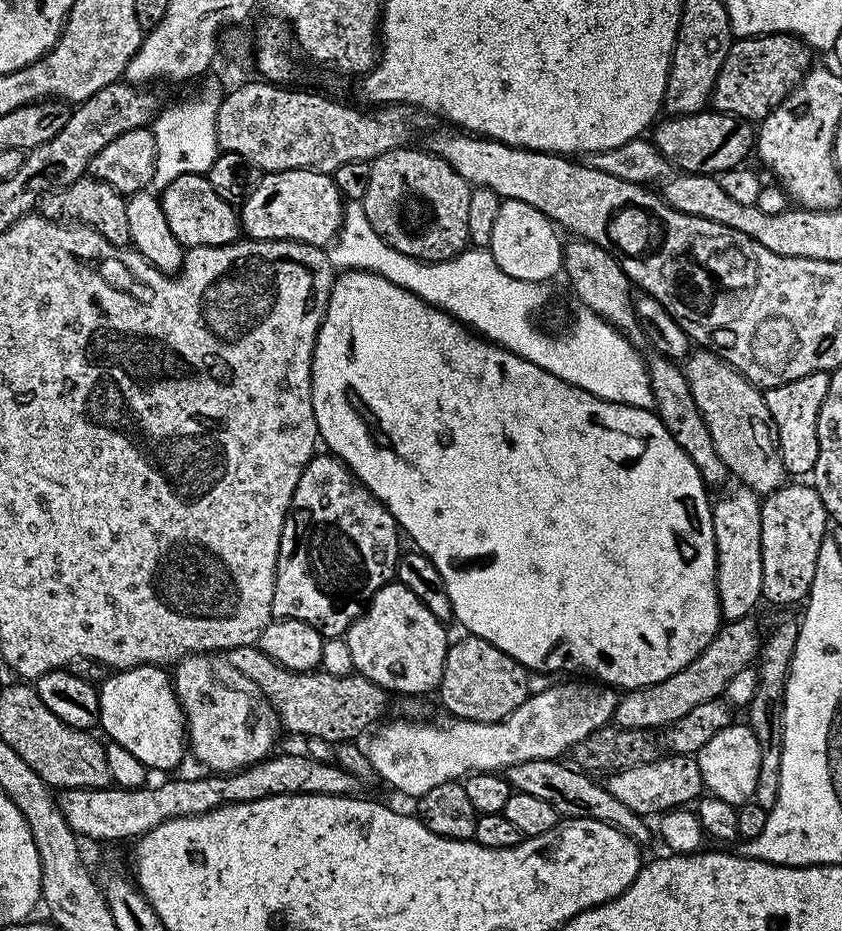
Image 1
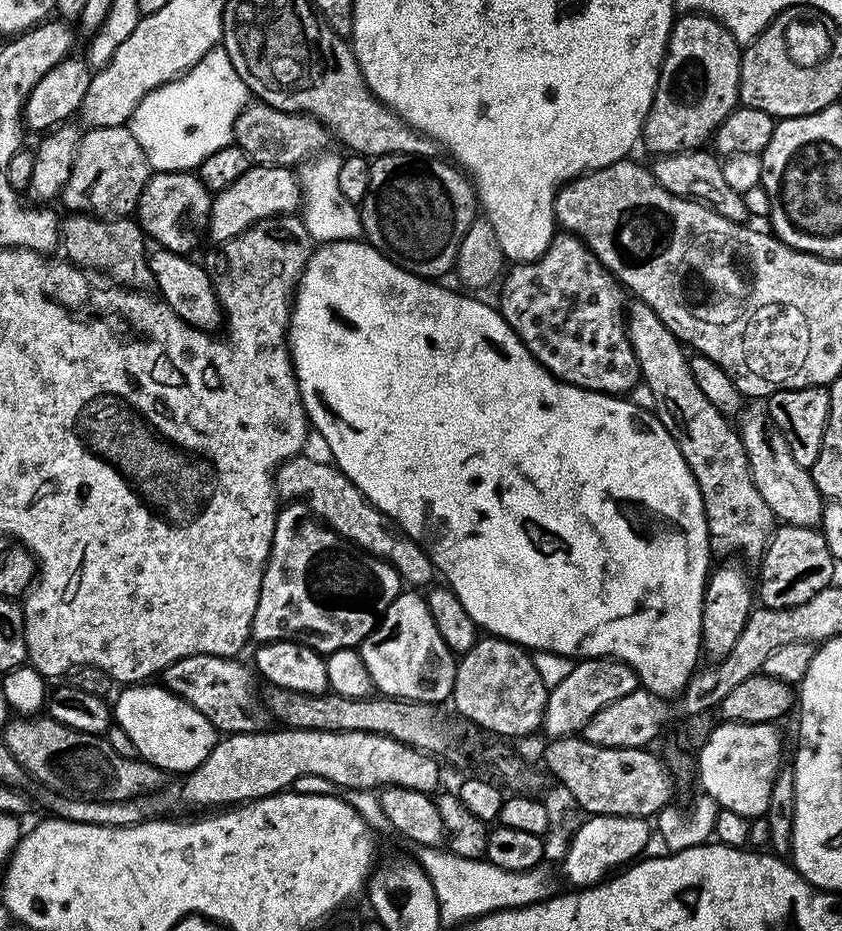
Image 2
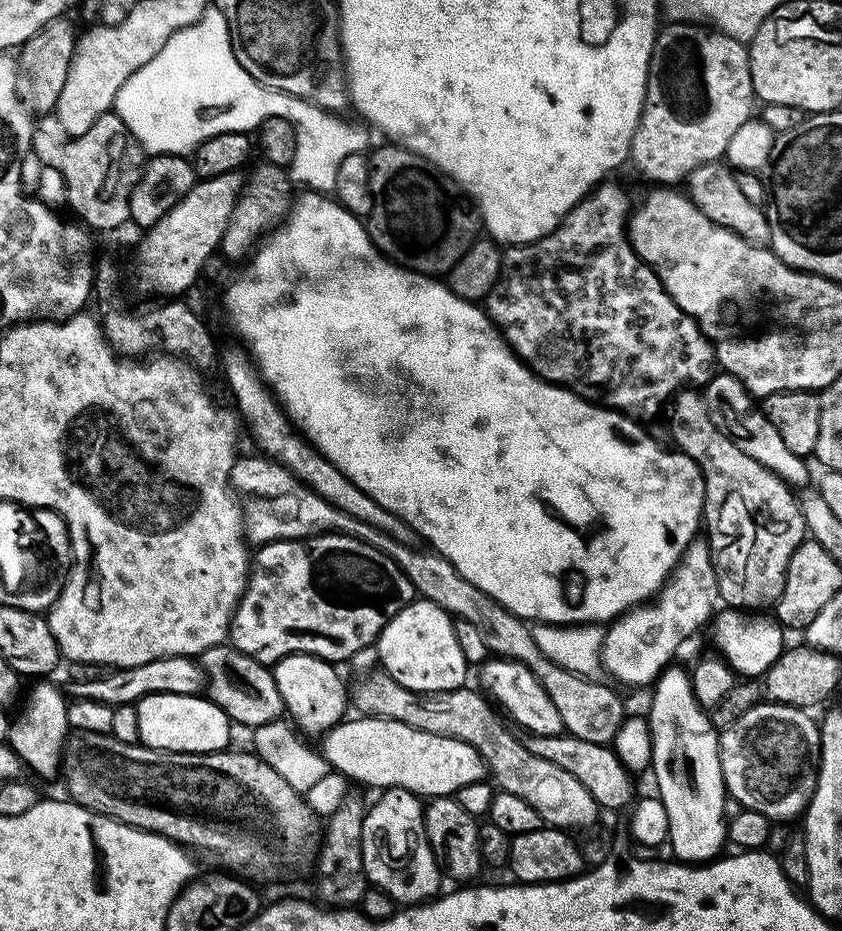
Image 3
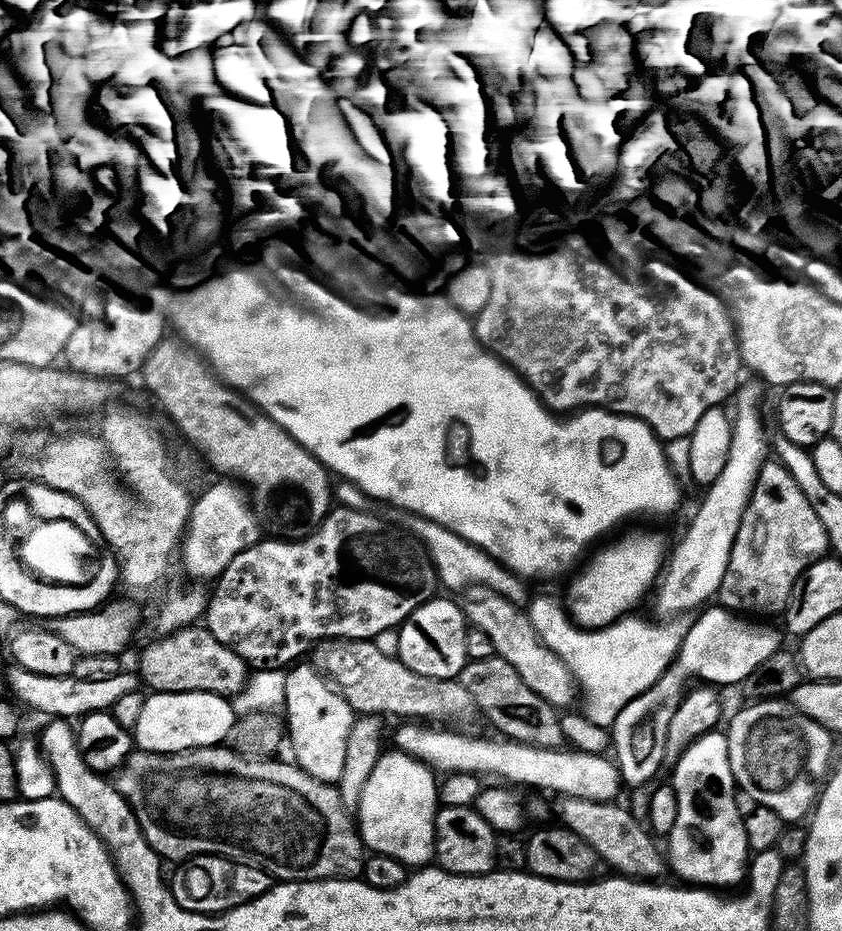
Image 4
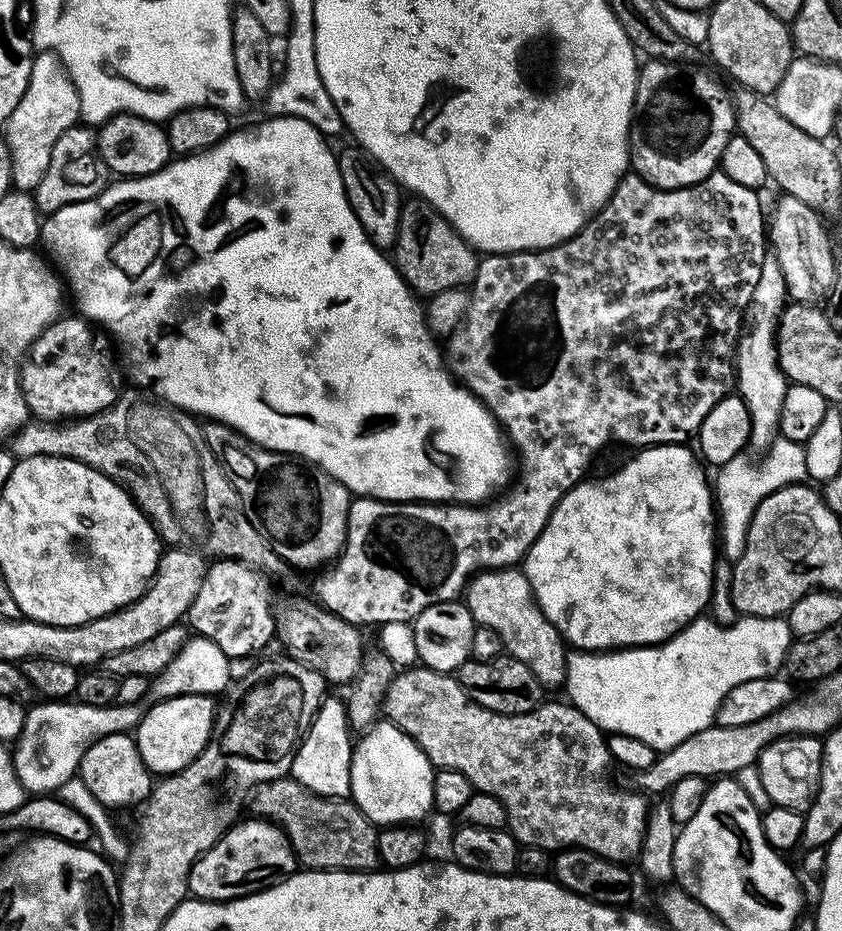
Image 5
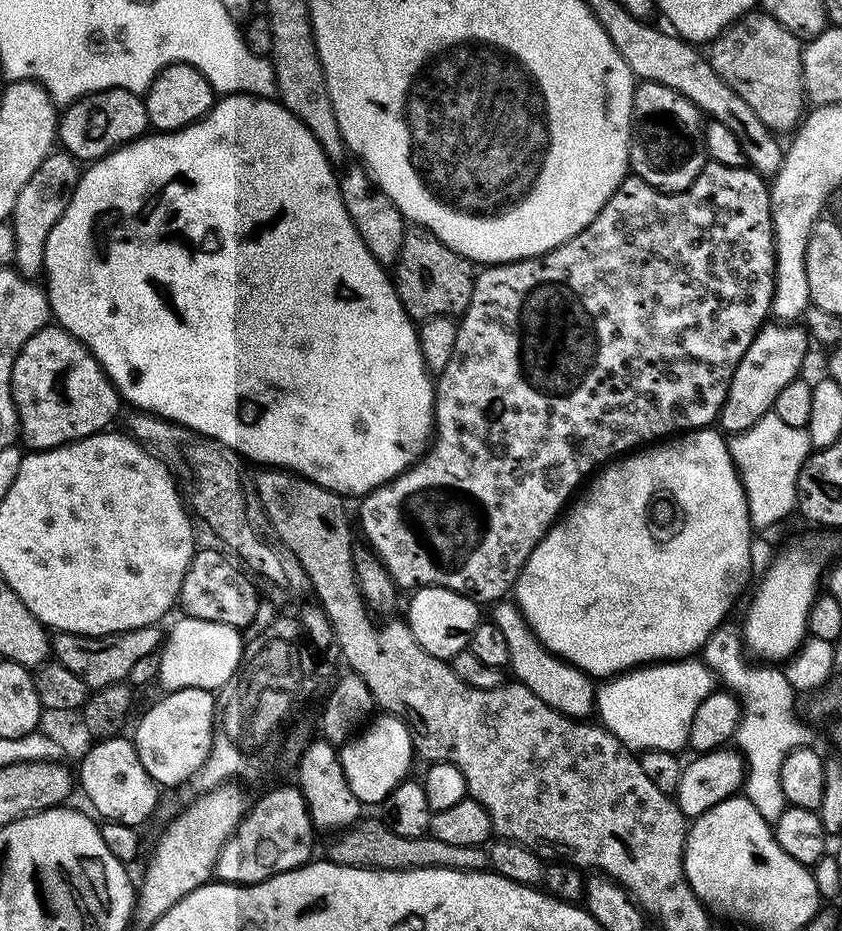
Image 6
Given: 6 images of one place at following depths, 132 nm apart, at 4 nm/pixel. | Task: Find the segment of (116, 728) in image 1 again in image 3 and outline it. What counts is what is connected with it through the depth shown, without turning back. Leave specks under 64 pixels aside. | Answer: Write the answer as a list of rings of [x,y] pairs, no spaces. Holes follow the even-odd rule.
[[[159,692],[146,695],[135,705],[139,724],[139,741],[161,751],[184,753],[216,753],[229,747],[232,723],[228,715],[204,696],[174,695]]]

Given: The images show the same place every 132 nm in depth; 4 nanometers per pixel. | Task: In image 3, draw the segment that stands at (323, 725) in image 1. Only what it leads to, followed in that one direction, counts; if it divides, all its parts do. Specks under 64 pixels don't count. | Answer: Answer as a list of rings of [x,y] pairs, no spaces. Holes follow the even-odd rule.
[[[170,656],[167,660],[146,662],[133,668],[118,668],[108,670],[105,676],[97,680],[84,680],[72,688],[72,696],[82,700],[97,700],[103,704],[119,706],[122,704],[135,705],[146,695],[159,692],[170,692],[174,695],[195,696],[202,688],[202,672],[195,659],[187,656]]]

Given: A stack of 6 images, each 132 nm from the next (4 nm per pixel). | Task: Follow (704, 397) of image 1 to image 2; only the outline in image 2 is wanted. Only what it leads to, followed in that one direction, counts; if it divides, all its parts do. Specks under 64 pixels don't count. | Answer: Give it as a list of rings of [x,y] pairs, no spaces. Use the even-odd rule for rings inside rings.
[[[764,414],[748,416],[744,425],[739,425],[738,435],[744,444],[744,454],[748,459],[748,470],[754,486],[758,494],[762,494],[762,502],[770,506],[773,517],[794,526],[817,527],[820,515],[824,512],[825,497],[816,489],[811,471],[794,462],[794,454],[790,454],[790,446],[786,446],[786,438],[782,438],[775,424]]]

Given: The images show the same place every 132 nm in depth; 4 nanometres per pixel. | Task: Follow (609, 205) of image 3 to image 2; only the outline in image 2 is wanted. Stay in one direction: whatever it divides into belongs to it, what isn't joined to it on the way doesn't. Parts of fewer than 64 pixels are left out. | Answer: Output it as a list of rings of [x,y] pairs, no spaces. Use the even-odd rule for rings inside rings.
[[[571,234],[553,235],[550,246],[538,258],[534,258],[525,264],[513,263],[511,267],[507,269],[506,275],[503,277],[502,285],[503,284],[504,289],[500,292],[500,304],[498,303],[500,315],[504,317],[504,321],[514,330],[514,334],[518,334],[518,338],[524,343],[524,348],[530,350],[532,357],[534,357],[551,376],[555,376],[556,379],[564,380],[568,384],[573,384],[579,388],[585,388],[588,392],[628,394],[636,387],[640,380],[640,367],[636,365],[636,355],[632,349],[632,344],[628,341],[626,308],[623,303],[620,305],[620,292],[622,293],[621,285],[618,283],[616,277],[613,276],[607,268],[602,266],[600,259],[585,246],[579,236]]]

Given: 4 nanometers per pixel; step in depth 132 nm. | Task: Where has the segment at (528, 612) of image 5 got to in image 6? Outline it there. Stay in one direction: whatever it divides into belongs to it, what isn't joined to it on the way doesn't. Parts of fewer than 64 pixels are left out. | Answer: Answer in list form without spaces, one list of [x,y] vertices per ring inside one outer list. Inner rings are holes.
[[[500,602],[491,609],[490,620],[496,624],[498,630],[506,638],[506,645],[509,646],[509,660],[507,667],[512,668],[515,679],[530,694],[537,698],[542,698],[546,706],[558,710],[564,716],[570,716],[574,720],[583,721],[593,715],[596,708],[597,685],[593,677],[581,668],[576,668],[572,664],[567,664],[560,656],[553,654],[551,650],[540,641],[534,634],[534,630],[526,622],[526,618],[520,613],[519,608],[512,602]],[[508,603],[508,604],[504,604]],[[497,607],[497,608],[496,608]],[[496,608],[496,609],[495,609]]]

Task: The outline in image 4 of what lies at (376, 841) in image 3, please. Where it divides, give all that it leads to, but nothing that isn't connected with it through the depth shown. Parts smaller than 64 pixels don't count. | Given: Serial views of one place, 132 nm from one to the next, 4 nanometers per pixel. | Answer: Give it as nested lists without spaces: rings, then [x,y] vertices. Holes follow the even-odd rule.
[[[401,752],[383,753],[359,787],[356,828],[361,843],[375,855],[391,858],[404,866],[429,865],[435,857],[436,814],[439,787],[427,764]]]

